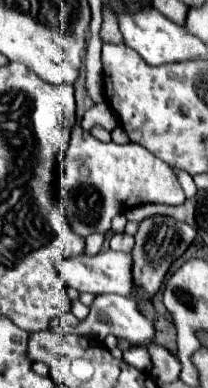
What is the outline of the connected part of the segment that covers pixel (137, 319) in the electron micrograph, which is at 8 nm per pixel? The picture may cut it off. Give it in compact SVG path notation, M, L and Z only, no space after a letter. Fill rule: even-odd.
M98 294L94 298L94 302L90 304L88 318L82 320L72 332L88 336L98 342L102 342L108 334L112 334L116 338L128 340L134 346L146 346L146 344L150 344L150 340L154 336L154 326L152 326L152 320L148 320L142 312L138 312L136 302L132 298L124 298L120 294Z

